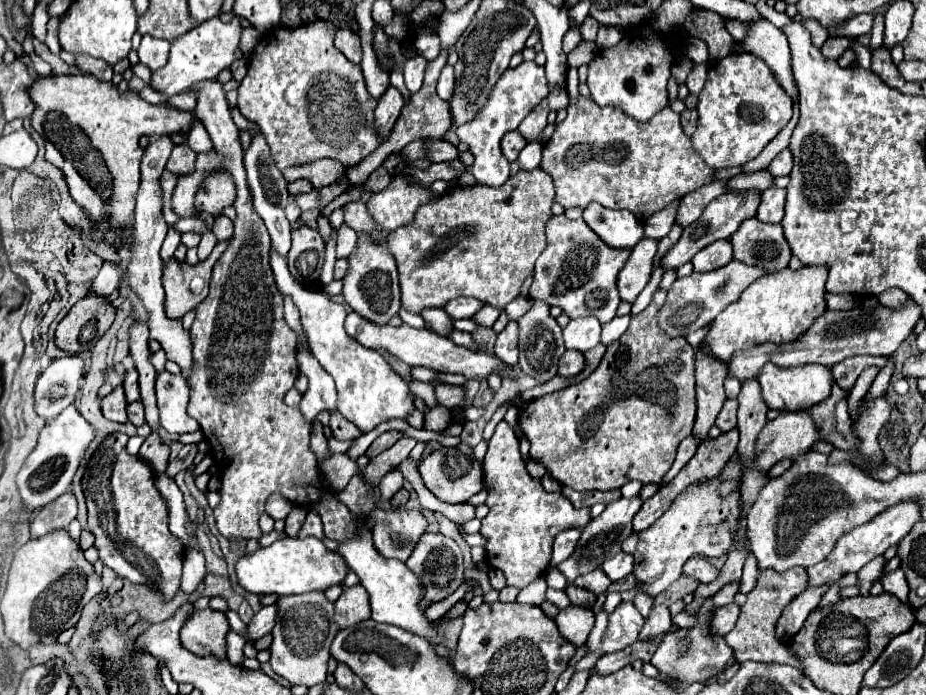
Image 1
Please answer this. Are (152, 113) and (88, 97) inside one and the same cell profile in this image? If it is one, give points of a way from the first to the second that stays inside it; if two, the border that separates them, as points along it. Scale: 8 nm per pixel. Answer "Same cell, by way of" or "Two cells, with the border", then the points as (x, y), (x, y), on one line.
Same cell, by way of (120, 110)

